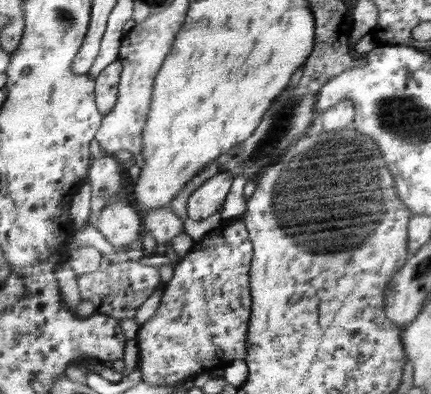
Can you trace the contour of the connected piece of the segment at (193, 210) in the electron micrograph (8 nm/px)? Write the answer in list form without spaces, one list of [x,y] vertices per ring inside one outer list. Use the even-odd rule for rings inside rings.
[[[215,172],[188,197],[187,217],[193,221],[203,221],[218,212],[229,193],[233,178],[229,172]]]

